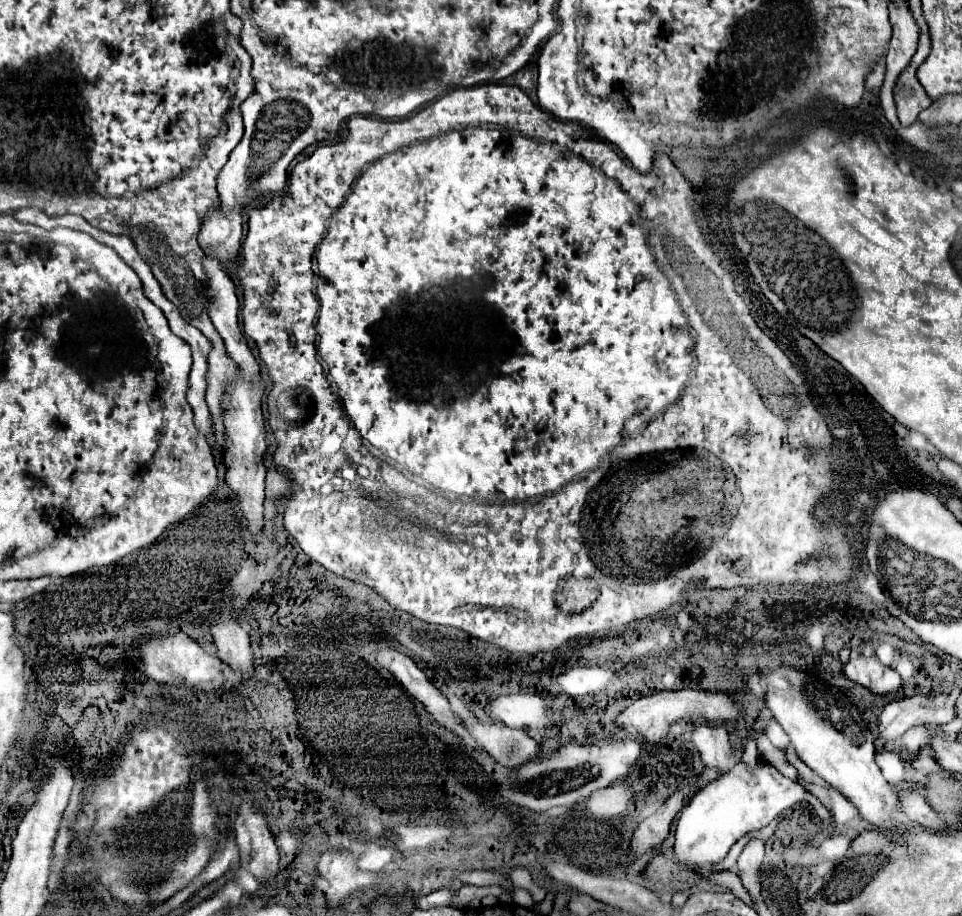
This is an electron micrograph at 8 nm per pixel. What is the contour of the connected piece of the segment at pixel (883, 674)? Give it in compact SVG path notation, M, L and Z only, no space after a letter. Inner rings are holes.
M864 654L852 656L844 664L844 674L852 682L868 688L874 694L890 694L890 692L896 692L902 686L900 674L894 668L884 666L878 660L876 654L872 654L872 656L864 656Z

